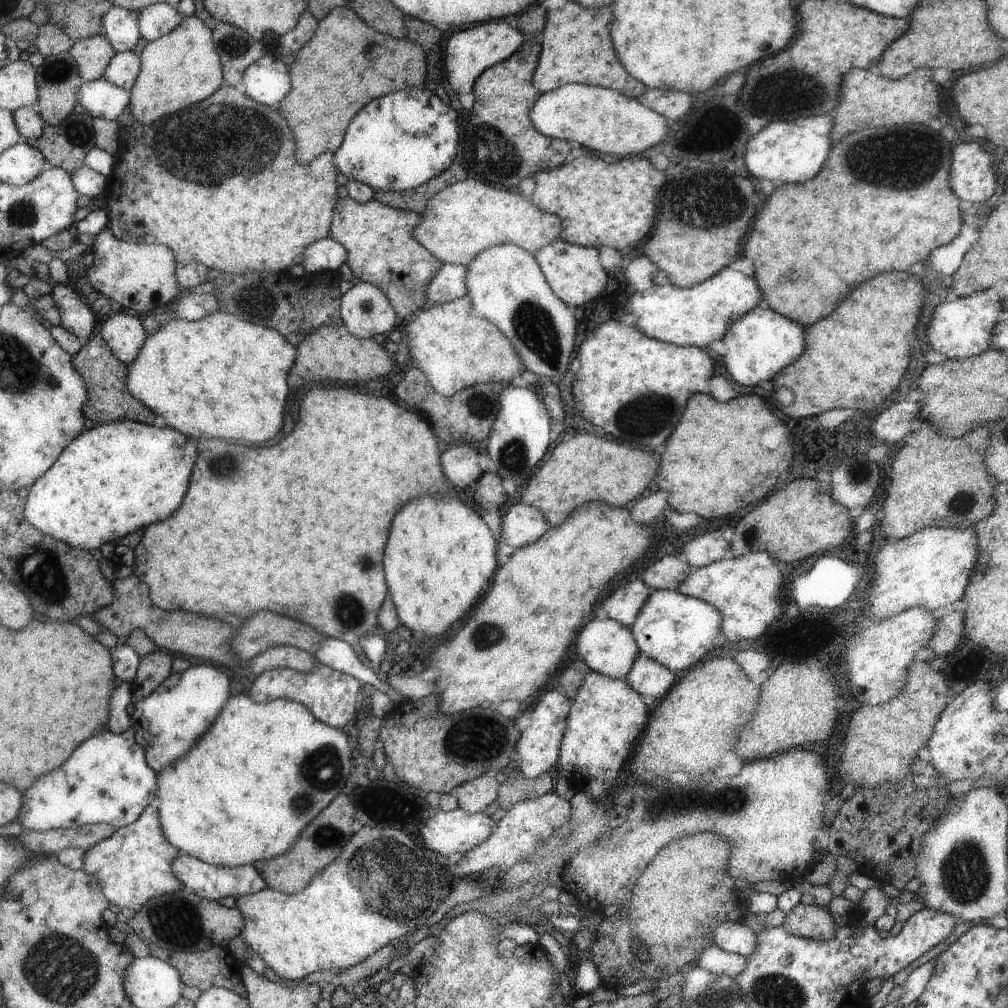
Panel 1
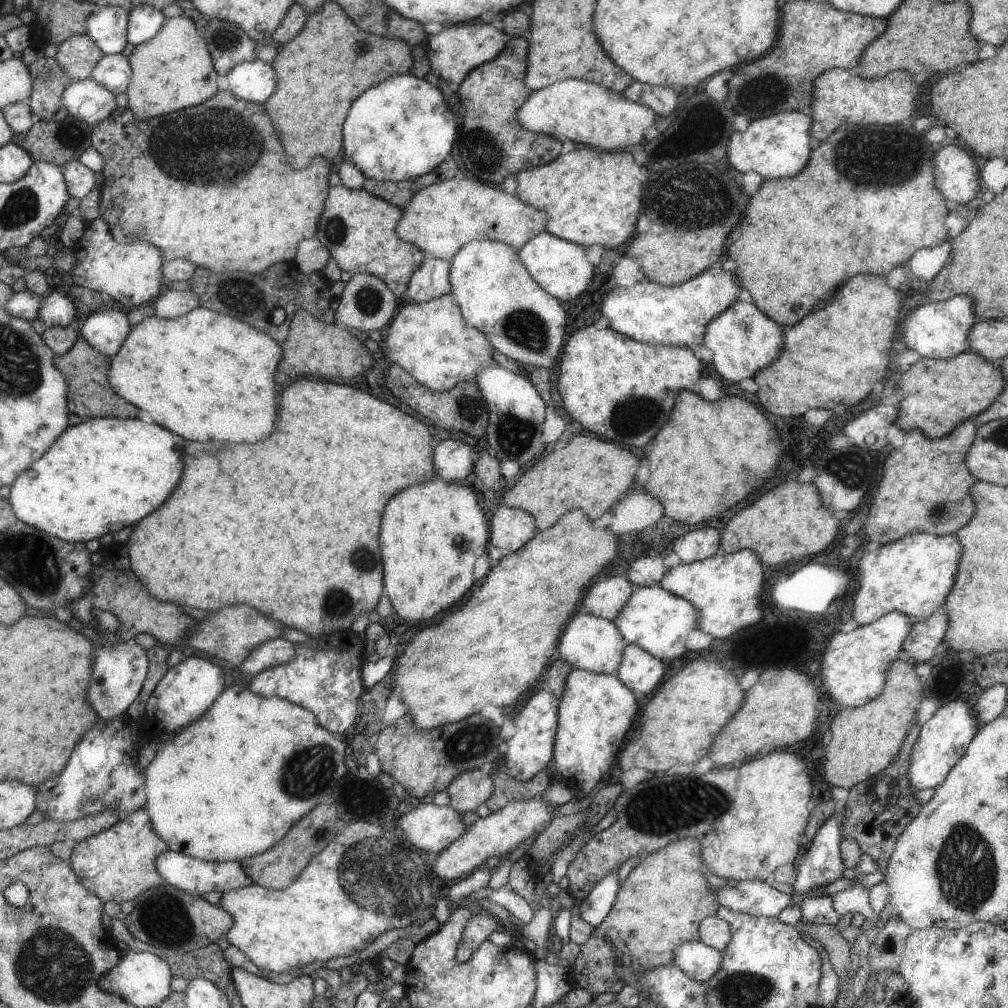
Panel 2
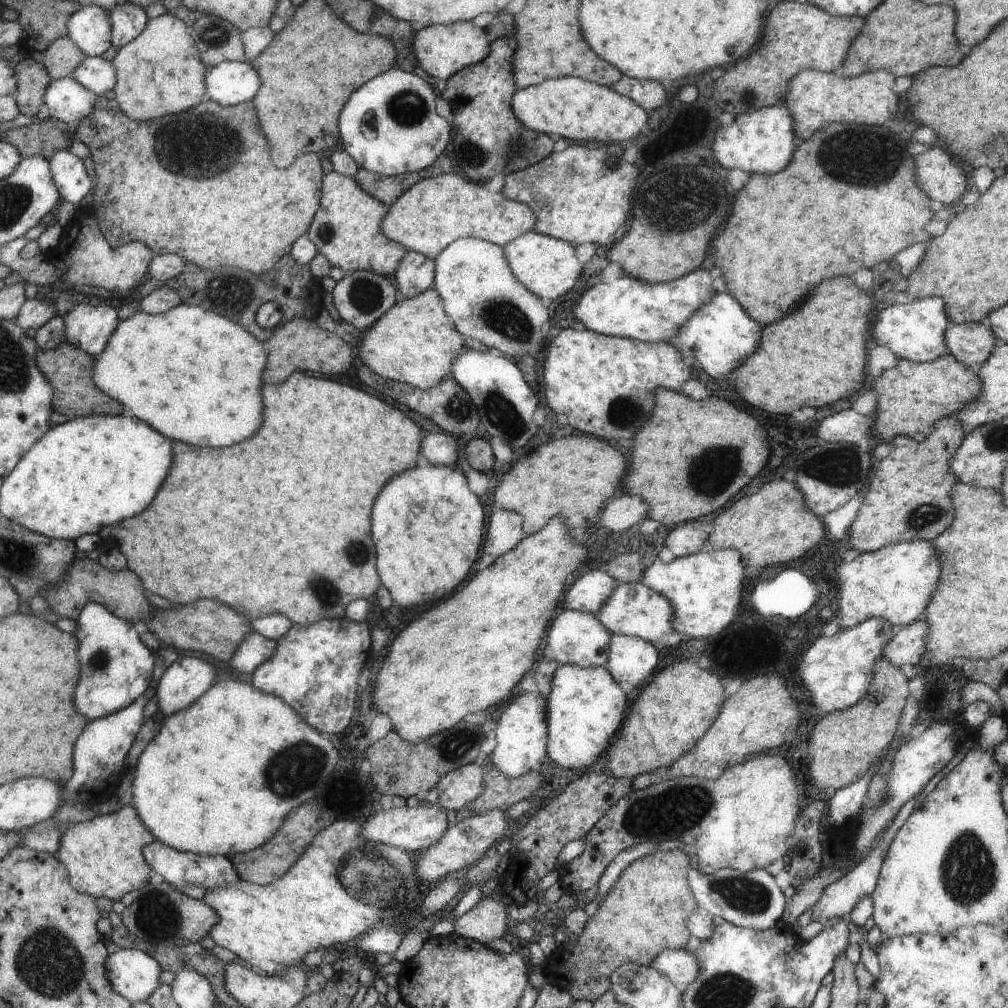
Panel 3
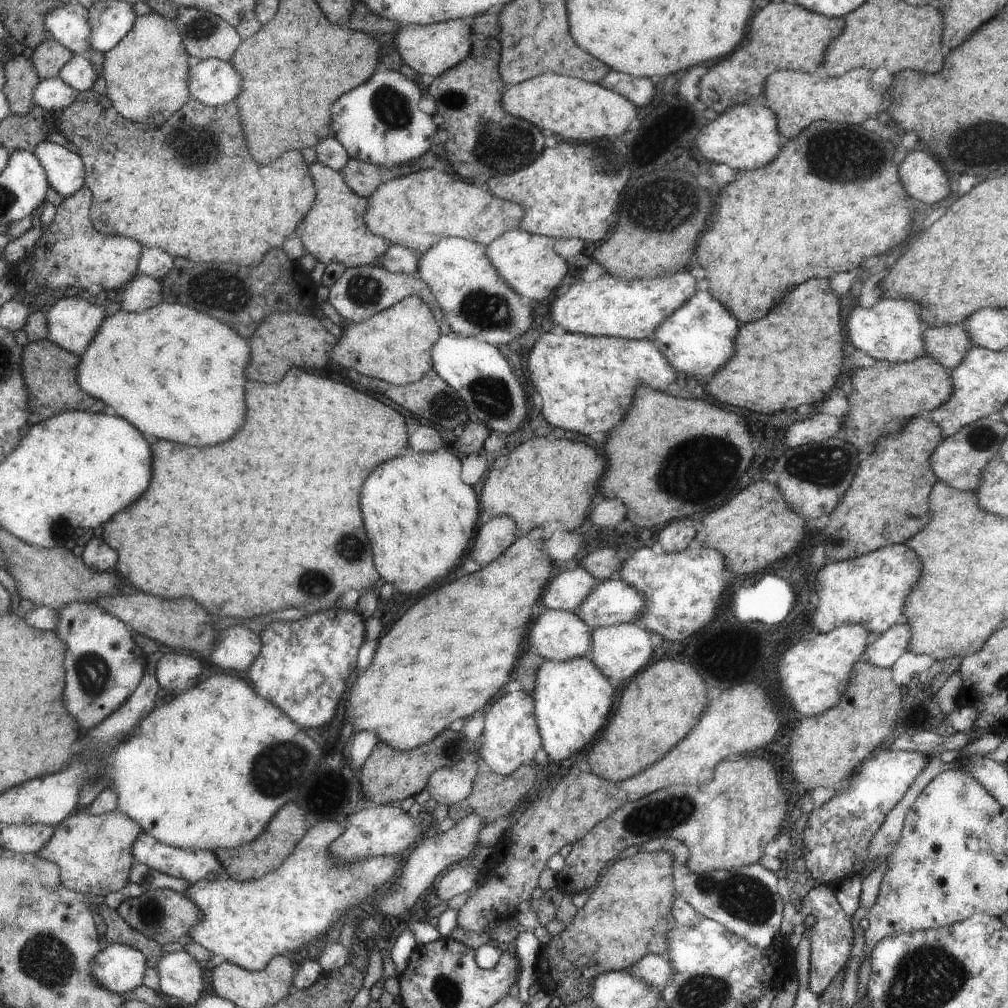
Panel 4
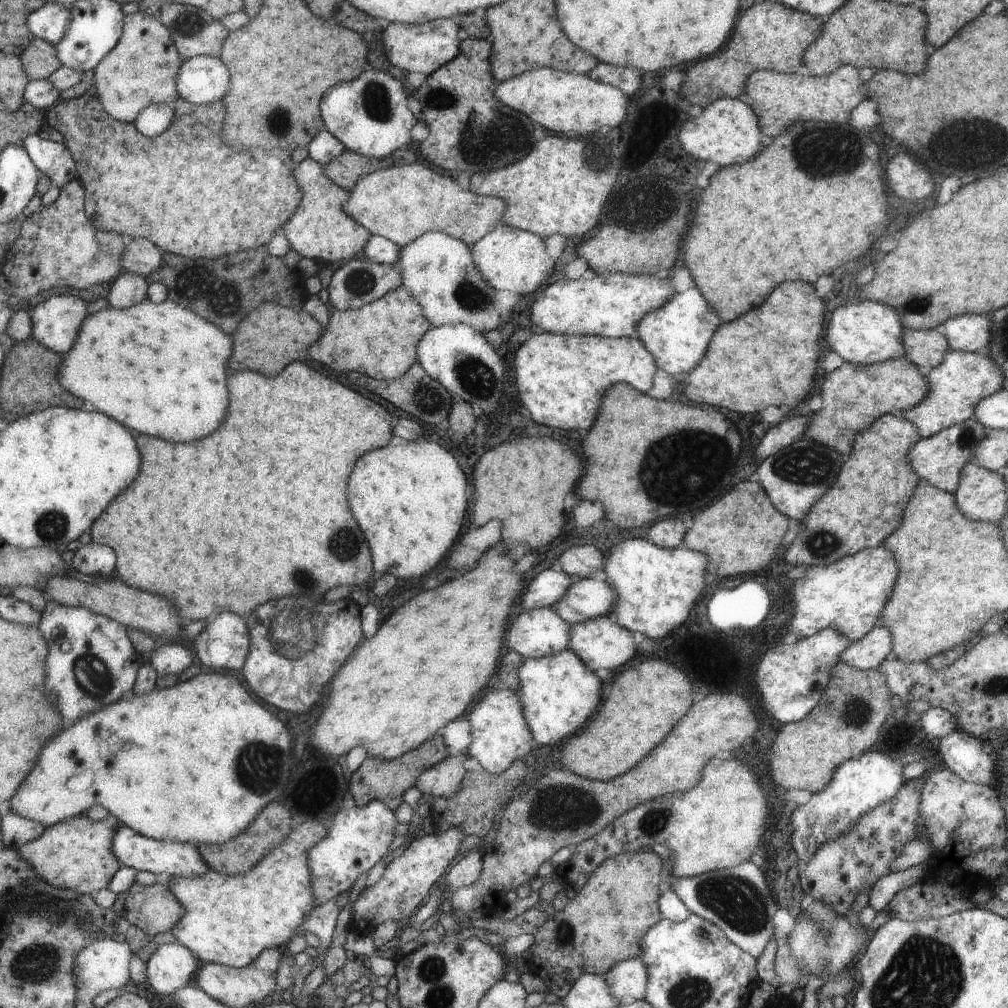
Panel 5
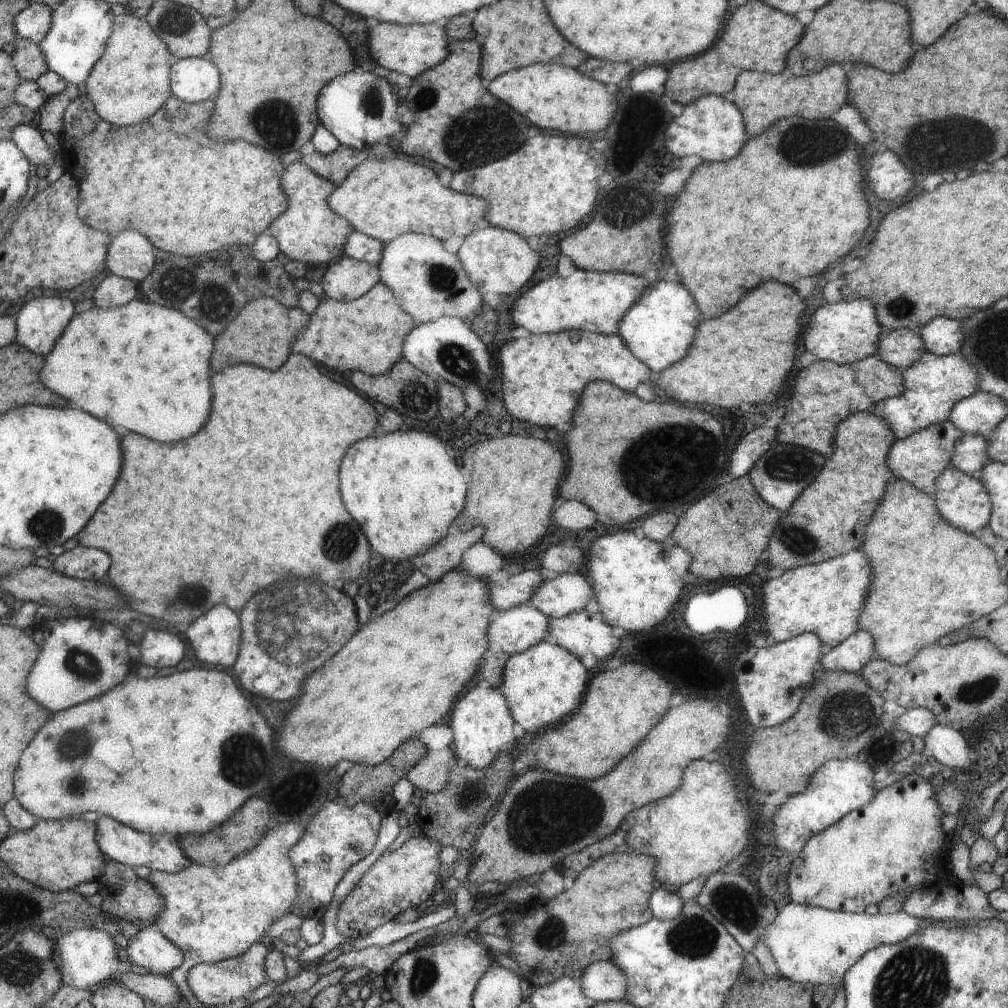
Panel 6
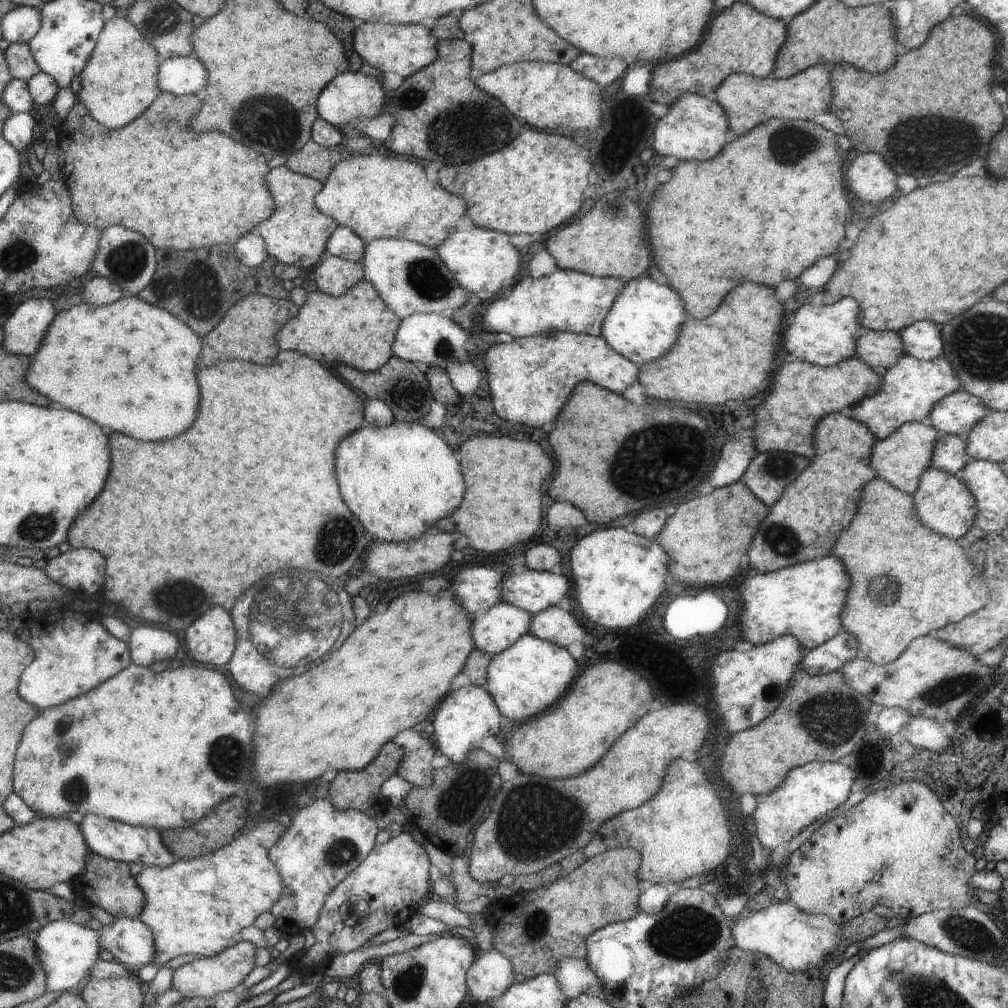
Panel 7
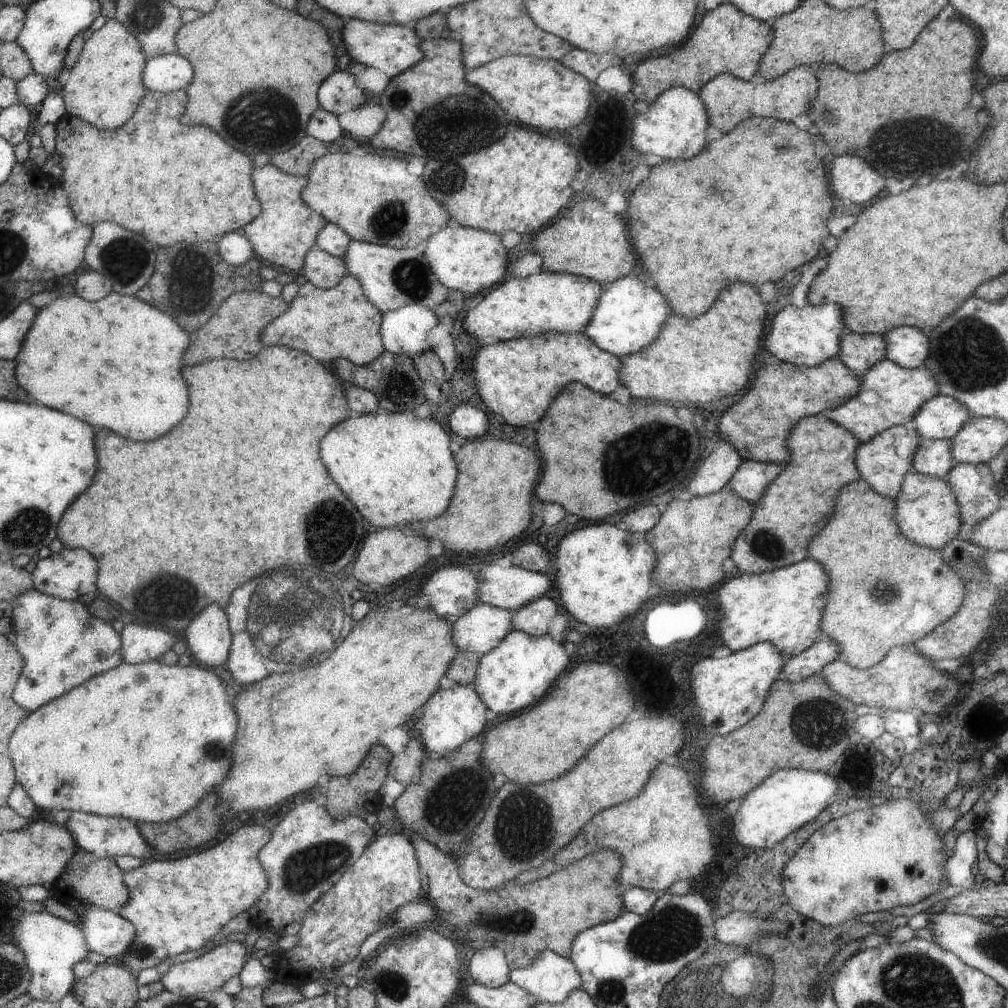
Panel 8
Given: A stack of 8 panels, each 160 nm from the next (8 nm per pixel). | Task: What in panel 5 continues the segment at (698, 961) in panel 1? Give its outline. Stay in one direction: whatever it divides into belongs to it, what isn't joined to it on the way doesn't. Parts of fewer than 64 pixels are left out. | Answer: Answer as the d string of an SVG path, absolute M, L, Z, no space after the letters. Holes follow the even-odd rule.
M639 957L617 962L608 969L603 978L608 983L611 994L619 1000L638 1000L645 995L645 968Z

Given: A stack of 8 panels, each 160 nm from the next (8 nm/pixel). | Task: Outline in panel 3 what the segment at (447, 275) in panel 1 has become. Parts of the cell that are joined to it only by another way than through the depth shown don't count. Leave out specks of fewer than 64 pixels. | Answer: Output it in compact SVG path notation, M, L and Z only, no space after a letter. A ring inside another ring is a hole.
M408 251L404 254L399 265L396 266L396 272L392 276L397 283L397 290L400 290L403 298L411 298L419 293L426 291L429 286L433 285L434 279L434 260L425 258L421 253Z

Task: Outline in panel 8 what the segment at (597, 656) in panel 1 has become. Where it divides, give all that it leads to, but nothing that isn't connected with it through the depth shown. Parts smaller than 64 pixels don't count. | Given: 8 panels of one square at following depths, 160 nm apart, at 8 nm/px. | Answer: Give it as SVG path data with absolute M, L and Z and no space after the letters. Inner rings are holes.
M477 602L452 623L452 642L461 652L479 656L489 653L513 630L512 614L509 610Z

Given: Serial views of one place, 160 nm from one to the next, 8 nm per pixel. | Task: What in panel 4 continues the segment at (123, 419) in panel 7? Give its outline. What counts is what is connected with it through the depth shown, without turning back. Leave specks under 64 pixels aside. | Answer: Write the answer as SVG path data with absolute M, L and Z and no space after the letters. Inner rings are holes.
M160 302L139 314L122 308L105 319L97 336L82 354L78 381L89 394L117 408L119 416L133 422L147 436L187 444L211 446L231 438L243 424L243 368L249 362L247 340L223 322L179 303Z

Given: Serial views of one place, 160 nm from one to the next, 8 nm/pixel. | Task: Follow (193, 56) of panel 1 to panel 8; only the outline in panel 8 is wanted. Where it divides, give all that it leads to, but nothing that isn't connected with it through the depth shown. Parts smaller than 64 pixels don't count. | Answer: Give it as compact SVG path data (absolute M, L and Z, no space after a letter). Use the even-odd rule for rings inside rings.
M115 18L108 20L86 39L69 78L62 84L68 114L76 115L99 129L116 130L123 126L150 92L144 84L148 60L148 55L132 32Z

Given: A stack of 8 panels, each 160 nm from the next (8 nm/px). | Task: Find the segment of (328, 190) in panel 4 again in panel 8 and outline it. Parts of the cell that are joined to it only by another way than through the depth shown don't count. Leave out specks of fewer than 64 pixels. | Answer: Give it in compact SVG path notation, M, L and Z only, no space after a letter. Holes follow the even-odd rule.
M270 162L253 170L252 176L253 186L257 186L255 192L260 202L261 213L248 225L243 226L241 232L252 245L254 257L275 267L299 271L304 265L308 251L315 246L316 237L327 225L327 220L316 214L300 198L308 178L286 174Z

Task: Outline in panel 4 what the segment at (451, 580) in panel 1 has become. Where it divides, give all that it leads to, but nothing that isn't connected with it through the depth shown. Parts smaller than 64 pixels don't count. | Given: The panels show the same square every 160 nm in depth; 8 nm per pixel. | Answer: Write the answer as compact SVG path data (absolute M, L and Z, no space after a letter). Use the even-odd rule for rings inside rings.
M445 446L436 451L418 452L411 449L405 450L402 455L383 462L381 466L377 466L377 470L373 470L373 474L369 474L369 478L365 480L365 486L361 486L361 514L365 514L365 532L369 534L371 538L371 547L373 551L373 562L377 562L377 570L381 570L381 578L385 582L391 582L399 592L405 592L405 594L411 594L411 592L421 592L425 590L437 576L445 576L455 564L459 564L469 540L471 540L471 534L475 530L475 522L477 522L477 512L479 512L479 506L477 506L477 496L473 492L471 486L467 486L464 482L459 480L459 460L445 452Z

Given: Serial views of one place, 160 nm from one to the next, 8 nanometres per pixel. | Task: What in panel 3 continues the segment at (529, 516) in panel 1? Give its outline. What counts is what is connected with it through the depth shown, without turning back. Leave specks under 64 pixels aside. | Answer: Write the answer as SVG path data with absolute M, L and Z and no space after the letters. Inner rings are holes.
M499 509L489 516L488 532L485 533L483 554L501 556L508 553L527 535L523 529L524 518L516 512Z

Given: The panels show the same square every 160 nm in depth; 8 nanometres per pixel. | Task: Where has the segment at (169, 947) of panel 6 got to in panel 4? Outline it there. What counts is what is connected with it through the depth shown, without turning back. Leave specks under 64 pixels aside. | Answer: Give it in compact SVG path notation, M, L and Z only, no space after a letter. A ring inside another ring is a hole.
M187 952L165 953L158 961L159 990L184 1004L196 1005L203 990L199 964Z

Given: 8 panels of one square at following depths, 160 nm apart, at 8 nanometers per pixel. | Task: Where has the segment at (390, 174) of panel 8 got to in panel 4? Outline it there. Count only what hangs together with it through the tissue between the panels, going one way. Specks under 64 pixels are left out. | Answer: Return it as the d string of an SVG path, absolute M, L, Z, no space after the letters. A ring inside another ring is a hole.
M433 168L419 170L413 174L388 180L380 184L368 196L368 209L364 214L364 222L374 235L387 239L393 245L399 245L422 255L432 248L436 242L447 237L461 237L481 243L485 247L494 239L509 229L515 229L524 216L524 207L505 199L493 198L491 194L483 192L475 184L457 180L447 172L433 170Z

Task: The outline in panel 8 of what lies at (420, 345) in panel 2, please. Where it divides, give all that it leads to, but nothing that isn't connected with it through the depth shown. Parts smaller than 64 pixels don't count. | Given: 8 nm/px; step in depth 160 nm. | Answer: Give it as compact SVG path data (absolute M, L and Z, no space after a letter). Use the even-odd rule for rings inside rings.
M347 273L340 284L331 289L317 289L308 281L298 287L289 309L264 327L260 335L263 346L297 348L318 362L344 359L358 366L369 365L385 352L380 338L382 314L369 303L354 277Z

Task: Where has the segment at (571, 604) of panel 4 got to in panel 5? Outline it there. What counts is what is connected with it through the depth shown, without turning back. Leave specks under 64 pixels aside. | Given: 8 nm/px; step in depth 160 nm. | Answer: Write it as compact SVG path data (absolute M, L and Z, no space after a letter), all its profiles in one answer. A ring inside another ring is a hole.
M556 568L543 570L531 578L529 585L524 587L517 608L522 612L528 612L533 608L550 608L560 601L565 590L577 580L577 577L565 574Z

